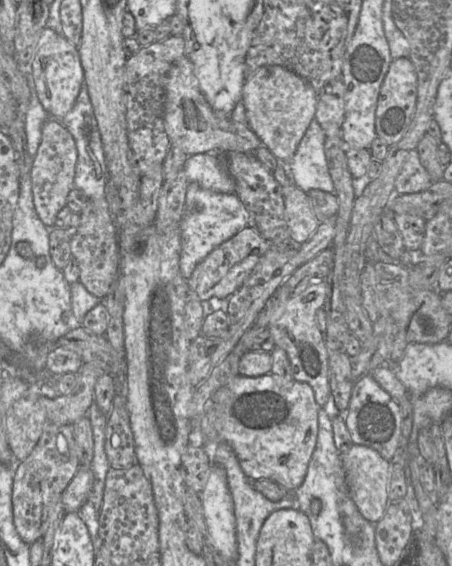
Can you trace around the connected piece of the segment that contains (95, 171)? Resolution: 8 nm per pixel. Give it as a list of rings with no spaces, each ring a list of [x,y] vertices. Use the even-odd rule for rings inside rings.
[[[85,81],[81,86],[73,108],[61,119],[61,122],[73,136],[77,147],[74,188],[80,189],[89,199],[105,198],[108,172],[101,135]]]

